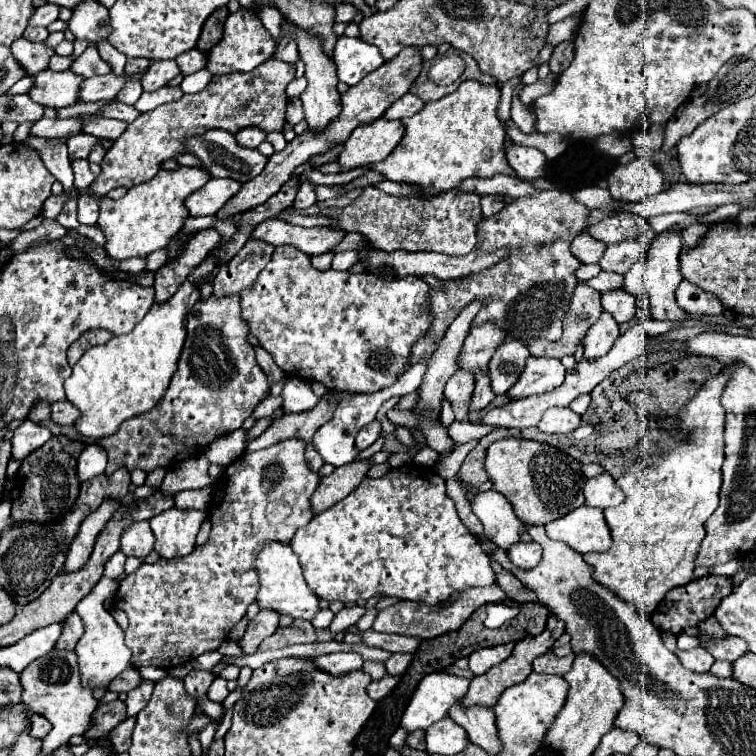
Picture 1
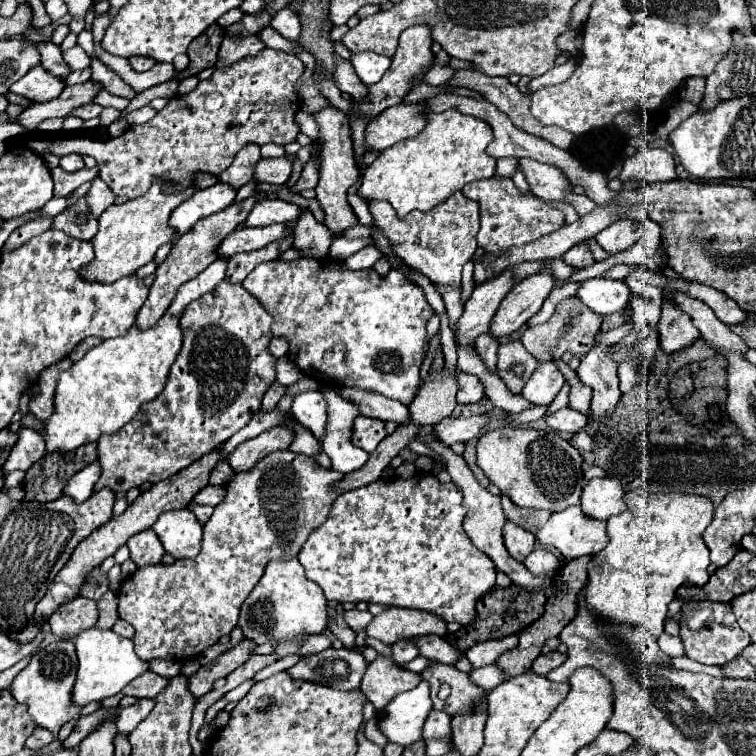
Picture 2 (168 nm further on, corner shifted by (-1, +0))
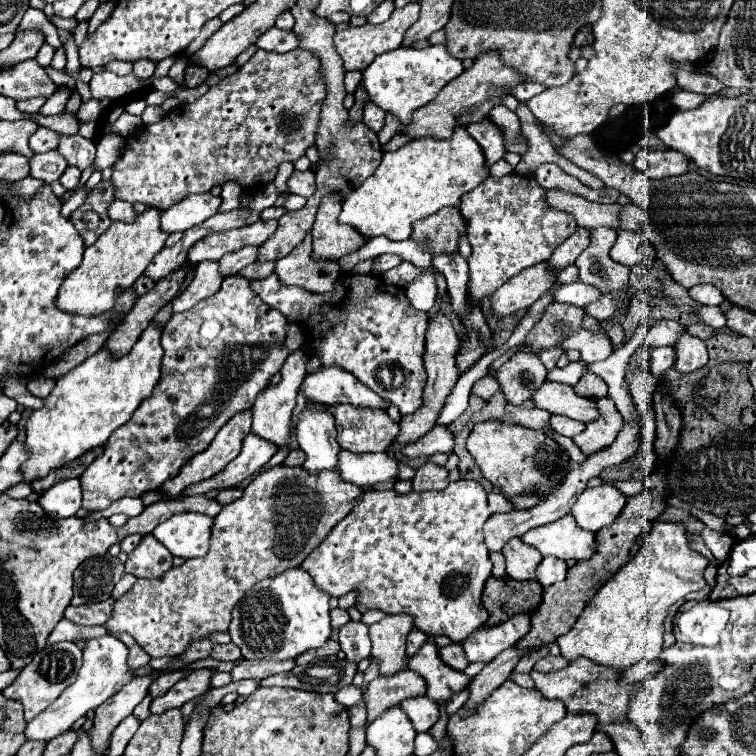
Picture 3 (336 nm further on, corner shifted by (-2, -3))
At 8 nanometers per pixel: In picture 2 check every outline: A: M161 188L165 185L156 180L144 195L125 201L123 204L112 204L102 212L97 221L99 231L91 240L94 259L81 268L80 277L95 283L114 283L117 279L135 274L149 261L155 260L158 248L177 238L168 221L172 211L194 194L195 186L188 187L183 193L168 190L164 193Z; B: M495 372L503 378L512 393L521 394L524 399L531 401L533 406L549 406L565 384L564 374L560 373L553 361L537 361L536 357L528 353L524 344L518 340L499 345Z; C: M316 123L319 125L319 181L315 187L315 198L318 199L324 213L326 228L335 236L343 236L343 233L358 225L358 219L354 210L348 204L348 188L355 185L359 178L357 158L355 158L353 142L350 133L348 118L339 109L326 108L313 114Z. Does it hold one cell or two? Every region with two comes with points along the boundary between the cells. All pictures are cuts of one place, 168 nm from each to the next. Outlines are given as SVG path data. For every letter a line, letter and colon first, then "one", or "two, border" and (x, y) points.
A: one
B: two, border (539, 362), (525, 383), (521, 393)
C: one

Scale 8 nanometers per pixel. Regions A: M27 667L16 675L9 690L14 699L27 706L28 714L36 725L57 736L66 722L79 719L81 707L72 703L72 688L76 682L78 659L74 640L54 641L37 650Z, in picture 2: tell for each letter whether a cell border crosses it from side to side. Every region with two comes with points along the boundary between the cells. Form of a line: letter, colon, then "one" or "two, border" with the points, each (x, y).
A: one

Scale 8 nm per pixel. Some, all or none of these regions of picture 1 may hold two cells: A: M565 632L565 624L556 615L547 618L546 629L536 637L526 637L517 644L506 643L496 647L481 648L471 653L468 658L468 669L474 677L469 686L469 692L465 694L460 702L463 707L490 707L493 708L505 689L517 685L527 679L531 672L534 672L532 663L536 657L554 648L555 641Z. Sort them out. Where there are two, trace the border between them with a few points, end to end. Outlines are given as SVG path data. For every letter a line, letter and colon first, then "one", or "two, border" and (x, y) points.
A: two, border (515, 644), (512, 648), (512, 653), (507, 658), (482, 674), (474, 676)

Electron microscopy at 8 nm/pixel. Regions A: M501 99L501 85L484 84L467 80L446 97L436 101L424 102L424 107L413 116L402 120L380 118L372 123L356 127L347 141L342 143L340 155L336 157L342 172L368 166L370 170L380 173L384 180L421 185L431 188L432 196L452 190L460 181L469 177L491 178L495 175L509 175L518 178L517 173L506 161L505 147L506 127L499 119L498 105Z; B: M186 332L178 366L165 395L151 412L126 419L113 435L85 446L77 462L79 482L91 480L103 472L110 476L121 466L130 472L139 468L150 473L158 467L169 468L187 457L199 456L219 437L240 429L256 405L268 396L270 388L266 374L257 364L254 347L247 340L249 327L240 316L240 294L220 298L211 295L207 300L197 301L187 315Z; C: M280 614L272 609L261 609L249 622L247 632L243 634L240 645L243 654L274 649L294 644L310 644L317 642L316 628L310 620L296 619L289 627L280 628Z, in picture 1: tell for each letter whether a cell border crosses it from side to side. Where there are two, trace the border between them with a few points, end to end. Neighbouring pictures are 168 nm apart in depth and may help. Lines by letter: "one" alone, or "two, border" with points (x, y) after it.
A: two, border (402, 120), (404, 132), (392, 151), (386, 157), (367, 165)
B: two, border (97, 441), (97, 444), (107, 455), (104, 472)
C: two, border (279, 628), (258, 646), (258, 651)

